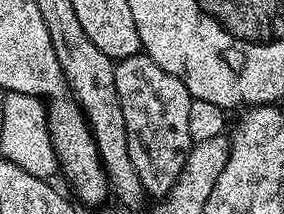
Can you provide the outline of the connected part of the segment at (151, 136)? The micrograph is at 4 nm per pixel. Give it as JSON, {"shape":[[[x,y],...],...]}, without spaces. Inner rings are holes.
{"shape":[[[145,54],[129,56],[114,65],[116,94],[120,94],[120,110],[124,110],[124,126],[128,134],[128,154],[140,174],[142,191],[147,197],[164,198],[176,186],[192,141],[188,134],[190,92],[168,70],[160,70]]]}

